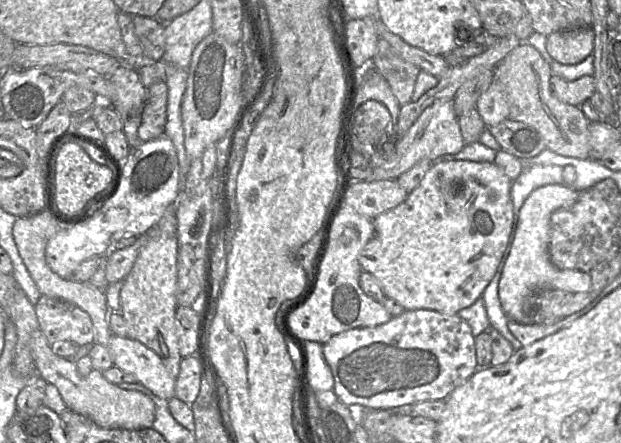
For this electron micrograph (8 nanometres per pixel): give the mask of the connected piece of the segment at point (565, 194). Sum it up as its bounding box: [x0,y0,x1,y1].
[498,184,592,324]

